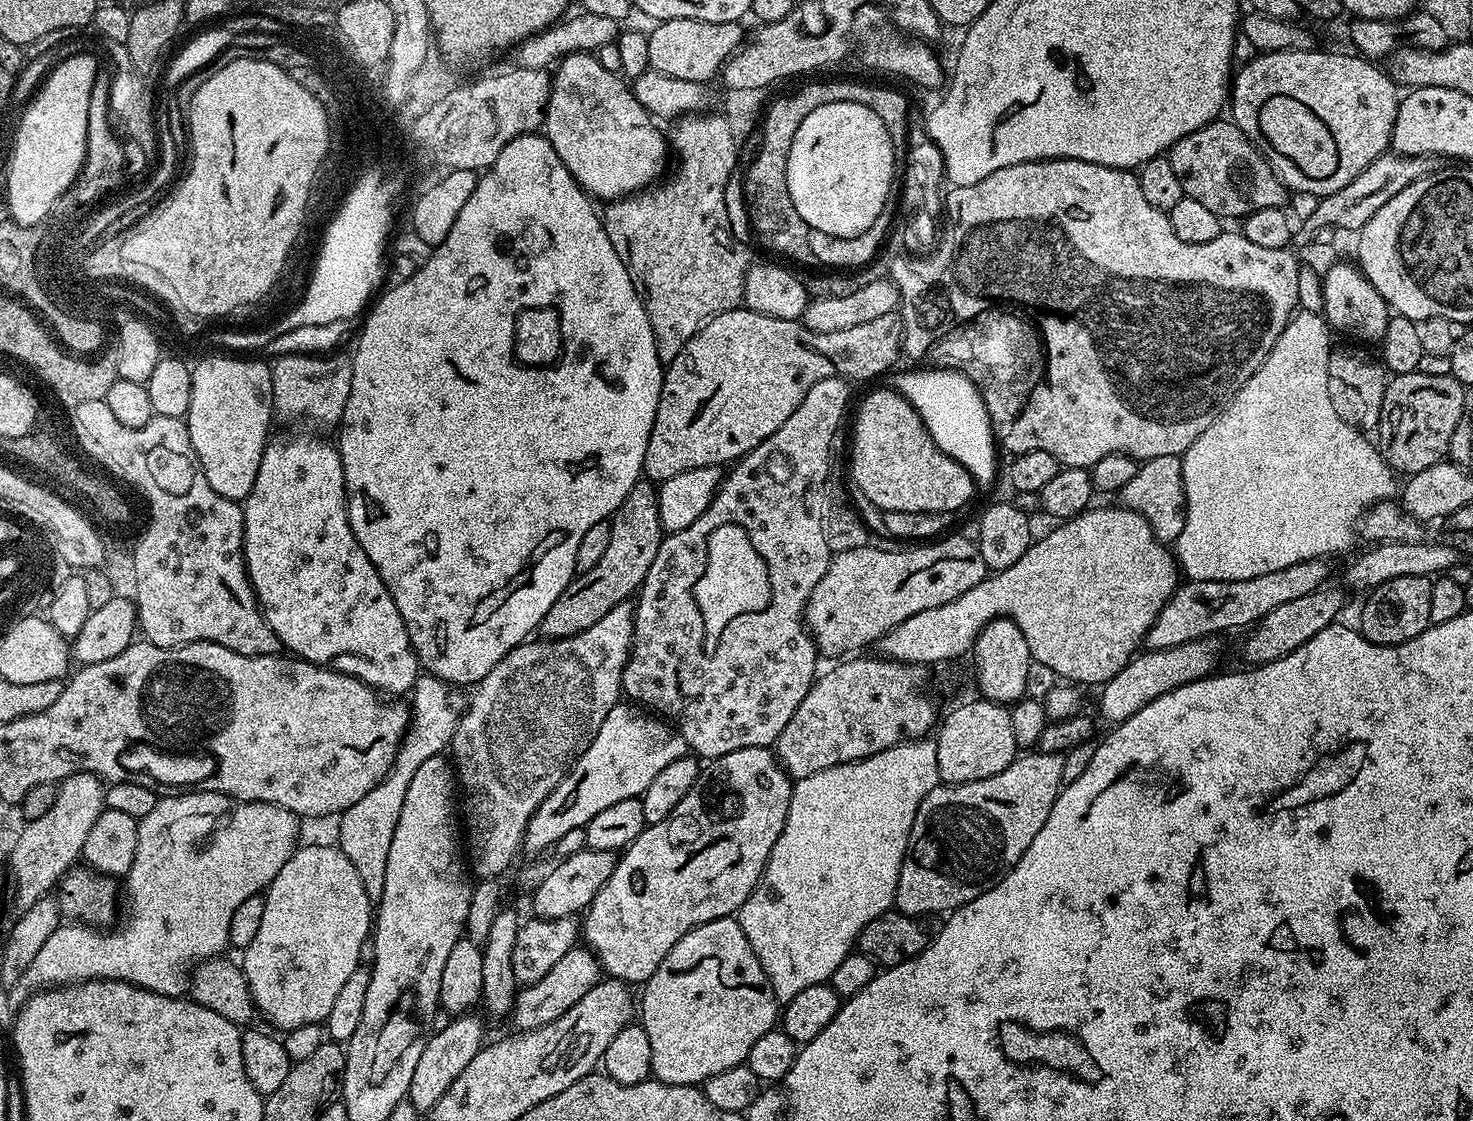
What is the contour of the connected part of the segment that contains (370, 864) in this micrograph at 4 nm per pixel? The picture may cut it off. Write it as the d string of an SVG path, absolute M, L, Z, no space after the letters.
M427 674L417 679L416 687L410 693L410 723L408 733L400 744L396 760L392 763L388 776L366 798L354 802L344 812L339 813L340 840L338 847L354 862L354 870L358 870L358 878L362 878L362 886L366 886L366 894L373 902L379 901L383 894L383 880L386 878L387 859L390 844L394 839L395 827L398 826L399 815L414 772L428 758L441 754L451 745L452 735L456 729L458 708L452 705L448 697L449 685Z

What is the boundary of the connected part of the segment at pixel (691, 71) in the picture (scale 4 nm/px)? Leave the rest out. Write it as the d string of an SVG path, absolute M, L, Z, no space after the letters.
M674 18L662 20L655 25L653 32L647 33L650 46L650 68L670 78L682 78L690 82L704 84L721 75L730 57L740 51L746 40L743 23L702 22L694 18Z

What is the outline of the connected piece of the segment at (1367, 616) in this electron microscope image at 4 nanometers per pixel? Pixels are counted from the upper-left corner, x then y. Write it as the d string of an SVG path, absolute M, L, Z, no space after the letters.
M1403 576L1380 584L1367 593L1368 601L1360 608L1358 630L1365 640L1382 646L1410 642L1432 624L1430 618L1431 590L1432 580L1427 576Z

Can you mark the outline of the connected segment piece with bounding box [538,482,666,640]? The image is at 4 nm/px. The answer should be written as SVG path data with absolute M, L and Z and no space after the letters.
M641 482L635 484L622 498L622 506L610 518L610 547L598 563L585 572L579 573L562 594L558 594L554 606L542 618L538 629L541 637L550 640L561 640L567 636L578 634L594 622L606 618L614 606L631 601L640 591L646 574L650 570L650 562L654 562L654 554L658 554L658 546L664 541L665 531L660 521L660 497L655 483Z

